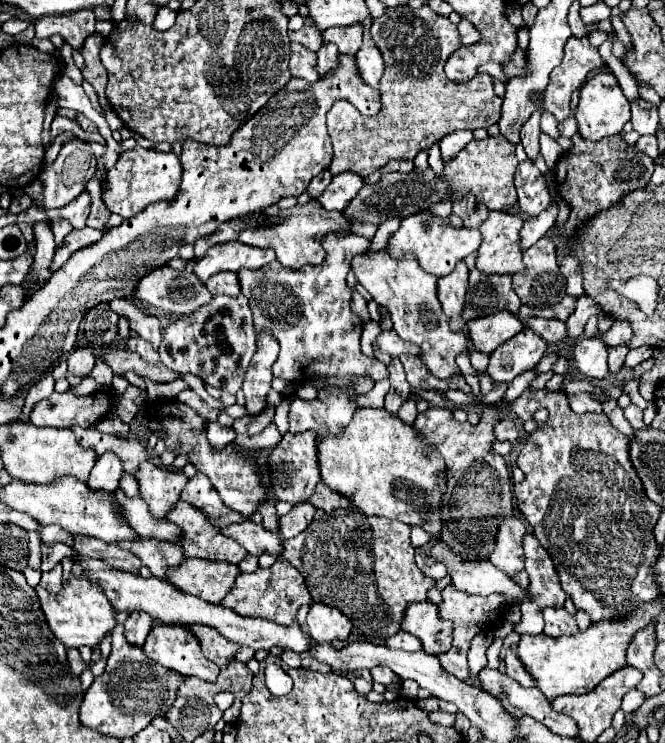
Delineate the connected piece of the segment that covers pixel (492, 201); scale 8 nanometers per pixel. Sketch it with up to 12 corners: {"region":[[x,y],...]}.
{"region":[[471,140],[443,174],[387,172],[343,216],[383,224],[471,194],[513,210],[515,146]]}

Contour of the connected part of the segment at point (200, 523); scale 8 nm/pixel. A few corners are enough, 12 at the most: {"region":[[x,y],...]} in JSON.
{"region":[[179,500],[169,522],[181,526],[187,558],[239,564],[245,548],[211,518]]}

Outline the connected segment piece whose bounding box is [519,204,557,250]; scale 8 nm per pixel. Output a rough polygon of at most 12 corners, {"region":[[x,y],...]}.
{"region":[[557,204],[527,218],[521,250],[533,246],[557,218]]}

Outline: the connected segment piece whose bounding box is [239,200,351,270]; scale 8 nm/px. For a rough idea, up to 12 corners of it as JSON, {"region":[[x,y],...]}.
{"region":[[319,200],[291,210],[279,226],[243,232],[243,244],[271,248],[277,262],[301,270],[325,260],[327,234],[351,234],[341,212]]}

